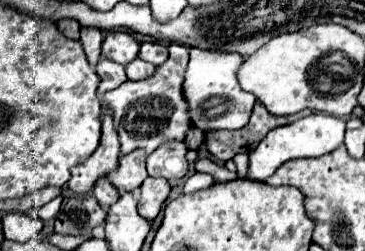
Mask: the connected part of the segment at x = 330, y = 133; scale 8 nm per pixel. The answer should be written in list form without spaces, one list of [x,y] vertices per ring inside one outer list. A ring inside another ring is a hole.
[[[311,114],[303,120],[279,126],[271,130],[259,146],[249,154],[249,178],[251,180],[267,180],[283,162],[295,158],[319,158],[323,154],[333,152],[345,134],[345,120],[329,116],[329,114]]]

